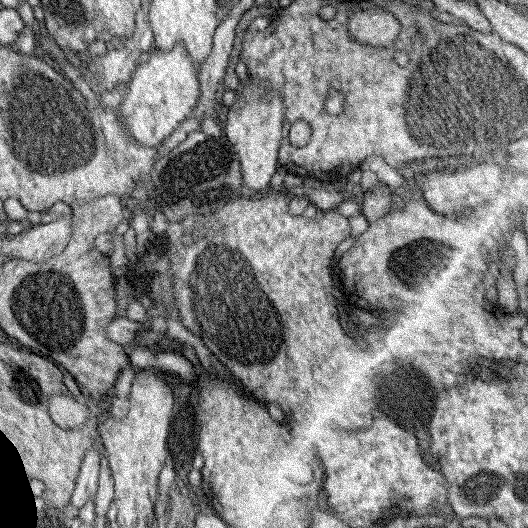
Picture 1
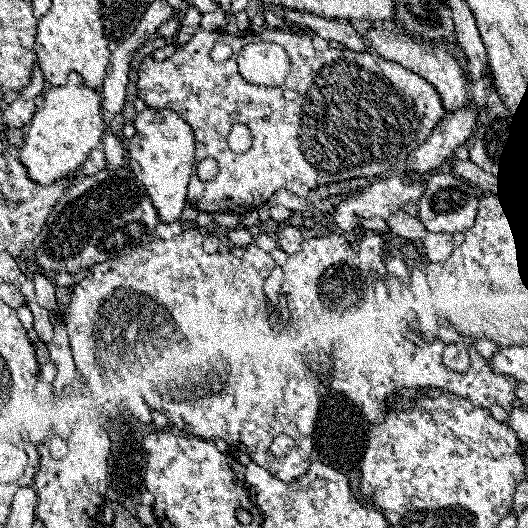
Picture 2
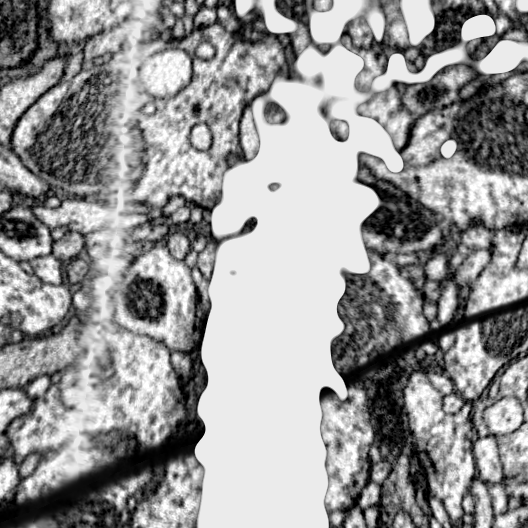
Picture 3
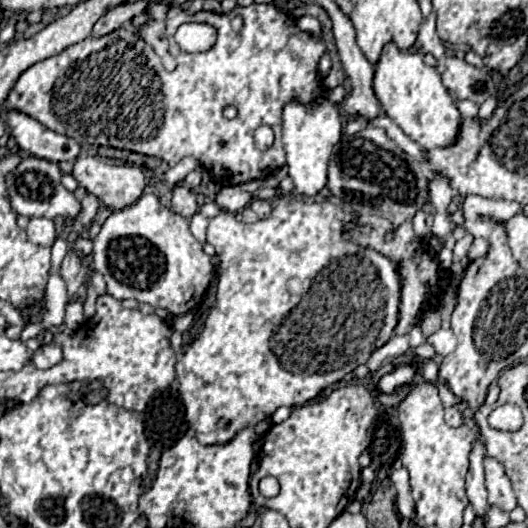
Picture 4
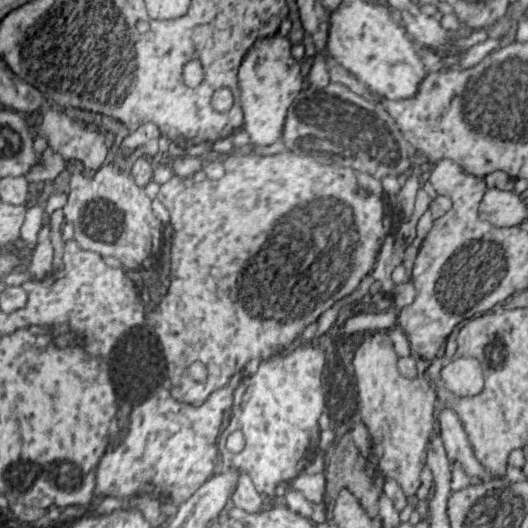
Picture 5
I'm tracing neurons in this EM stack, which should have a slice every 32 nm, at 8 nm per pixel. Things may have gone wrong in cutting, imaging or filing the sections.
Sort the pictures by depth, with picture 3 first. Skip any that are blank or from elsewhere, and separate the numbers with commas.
3, 2, 5, 1, 4

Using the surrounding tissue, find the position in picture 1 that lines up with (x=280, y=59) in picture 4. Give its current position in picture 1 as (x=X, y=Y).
(x=284, y=56)

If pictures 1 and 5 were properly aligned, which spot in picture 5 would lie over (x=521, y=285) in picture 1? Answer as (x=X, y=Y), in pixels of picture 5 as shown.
(x=29, y=253)

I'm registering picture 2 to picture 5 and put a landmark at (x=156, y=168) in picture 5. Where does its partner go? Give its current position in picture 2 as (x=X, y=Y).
(x=273, y=233)

